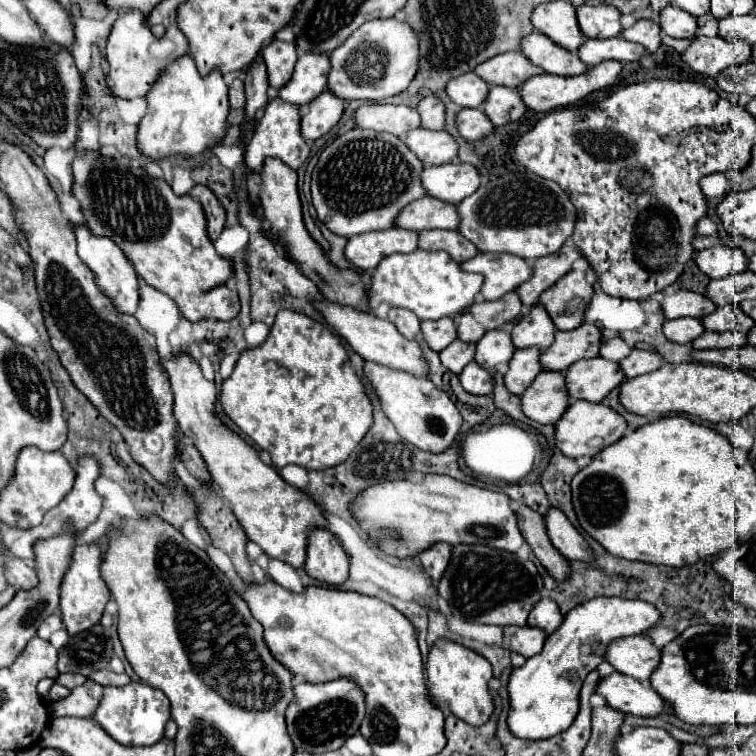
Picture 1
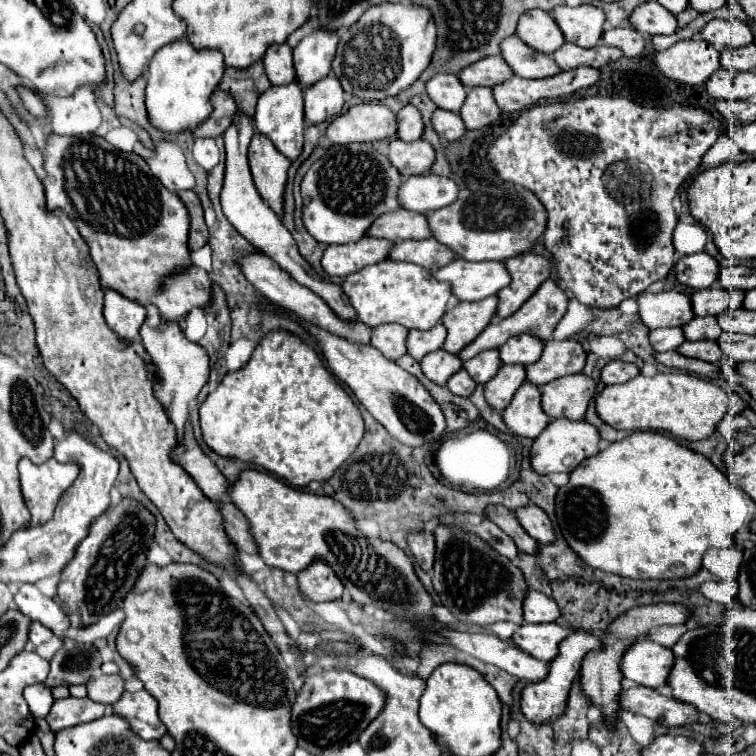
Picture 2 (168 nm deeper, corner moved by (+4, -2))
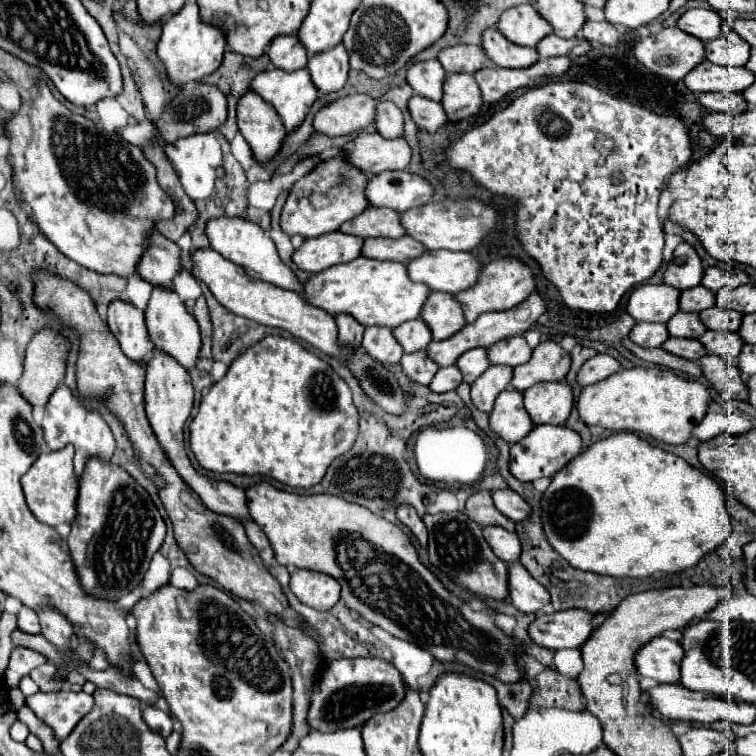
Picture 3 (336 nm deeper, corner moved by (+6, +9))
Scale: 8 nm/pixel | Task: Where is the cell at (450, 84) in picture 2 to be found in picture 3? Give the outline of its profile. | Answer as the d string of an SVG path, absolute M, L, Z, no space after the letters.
M436 59L430 61L418 61L408 67L406 81L414 89L416 95L440 101L442 99L442 83L444 83L446 71Z

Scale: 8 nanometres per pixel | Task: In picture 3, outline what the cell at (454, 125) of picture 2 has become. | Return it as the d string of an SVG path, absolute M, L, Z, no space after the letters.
M412 95L408 101L408 111L412 121L420 127L420 129L428 129L428 131L436 131L438 127L442 127L448 119L446 113L442 111L442 105L438 101L430 101L424 99L420 95Z

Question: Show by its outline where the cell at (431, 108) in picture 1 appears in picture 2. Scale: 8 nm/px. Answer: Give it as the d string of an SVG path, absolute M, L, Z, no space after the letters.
M408 104L404 106L398 114L398 138L400 140L406 140L406 142L412 142L412 140L418 140L422 138L424 134L424 122L422 122L422 114L416 106Z

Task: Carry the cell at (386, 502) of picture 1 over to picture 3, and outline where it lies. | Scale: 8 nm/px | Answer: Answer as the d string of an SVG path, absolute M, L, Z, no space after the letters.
M488 527L488 545L494 549L494 555L502 561L516 561L520 557L520 541L518 533L506 531L504 527Z

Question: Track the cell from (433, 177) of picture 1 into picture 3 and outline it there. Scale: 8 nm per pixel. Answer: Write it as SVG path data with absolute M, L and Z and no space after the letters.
M386 171L380 175L370 177L366 185L366 201L370 207L388 207L398 213L404 213L406 209L412 207L422 207L432 199L432 187L428 185L426 179L412 175L408 171Z

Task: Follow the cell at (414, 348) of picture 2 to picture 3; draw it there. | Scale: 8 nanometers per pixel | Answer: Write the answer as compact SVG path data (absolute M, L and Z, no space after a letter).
M412 319L412 321L406 321L402 323L400 327L392 329L396 341L402 345L404 353L416 353L416 351L422 351L428 347L428 343L432 341L430 337L430 329L424 321L420 319Z

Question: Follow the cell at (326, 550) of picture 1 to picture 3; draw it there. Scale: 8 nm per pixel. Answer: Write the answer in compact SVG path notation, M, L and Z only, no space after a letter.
M298 569L290 577L290 591L308 607L318 611L332 609L340 601L340 585L334 577Z

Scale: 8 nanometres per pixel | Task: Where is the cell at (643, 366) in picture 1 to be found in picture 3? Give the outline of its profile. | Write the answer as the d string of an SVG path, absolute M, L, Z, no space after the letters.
M594 355L592 359L588 359L580 367L580 371L576 375L576 381L586 387L586 385L598 383L598 381L610 377L618 369L620 369L620 363L614 357L610 357L610 355Z

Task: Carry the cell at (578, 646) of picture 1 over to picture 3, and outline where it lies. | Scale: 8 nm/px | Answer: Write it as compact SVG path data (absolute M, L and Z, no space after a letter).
M520 563L508 565L508 591L512 605L524 613L538 613L550 603L550 593Z

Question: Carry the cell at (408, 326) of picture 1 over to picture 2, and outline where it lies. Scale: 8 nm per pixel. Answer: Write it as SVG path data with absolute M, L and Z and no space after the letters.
M384 324L374 328L370 344L378 348L388 360L398 360L402 354L406 354L406 338L408 328L400 328L400 324Z

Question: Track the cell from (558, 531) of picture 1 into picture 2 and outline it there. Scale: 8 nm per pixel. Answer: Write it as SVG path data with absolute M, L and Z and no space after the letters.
M530 504L526 508L516 510L516 516L518 516L522 528L532 538L536 538L540 544L552 544L552 540L556 540L554 526L552 526L548 514L542 508L538 508L536 504Z

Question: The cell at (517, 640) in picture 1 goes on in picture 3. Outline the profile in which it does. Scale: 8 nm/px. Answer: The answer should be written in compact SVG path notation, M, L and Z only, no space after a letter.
M566 609L566 611L556 611L552 615L538 617L528 629L534 643L538 643L540 647L554 649L554 651L572 649L572 647L578 649L590 637L592 631L594 631L594 613L586 613L584 609Z

